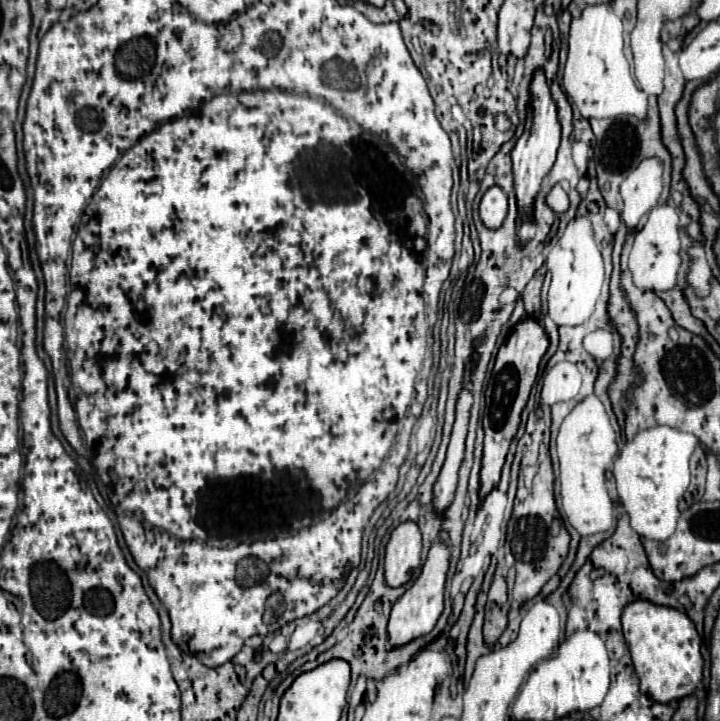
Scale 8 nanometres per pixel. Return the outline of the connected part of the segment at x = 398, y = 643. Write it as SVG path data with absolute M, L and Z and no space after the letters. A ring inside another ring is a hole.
M436 539L422 567L422 575L392 607L390 621L388 621L388 639L392 641L392 647L402 647L418 637L428 635L434 629L444 609L444 581L446 581L446 571L448 571L448 559L450 559L448 545L442 539Z

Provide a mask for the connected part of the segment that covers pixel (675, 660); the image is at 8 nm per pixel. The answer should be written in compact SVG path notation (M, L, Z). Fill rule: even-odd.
M634 601L626 605L622 613L622 627L640 681L640 691L648 693L658 703L670 703L694 693L702 681L700 637L694 623L684 613L670 607L658 607L650 601Z

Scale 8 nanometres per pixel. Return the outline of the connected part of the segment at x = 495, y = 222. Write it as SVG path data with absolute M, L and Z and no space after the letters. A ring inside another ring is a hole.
M490 187L480 201L480 219L488 229L500 229L508 211L508 195L500 187Z

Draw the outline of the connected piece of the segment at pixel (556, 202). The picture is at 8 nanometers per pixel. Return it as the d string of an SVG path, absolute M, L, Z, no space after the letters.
M554 185L552 191L546 197L546 203L548 203L550 209L562 213L562 211L568 209L568 193L562 193L562 187L560 185Z

